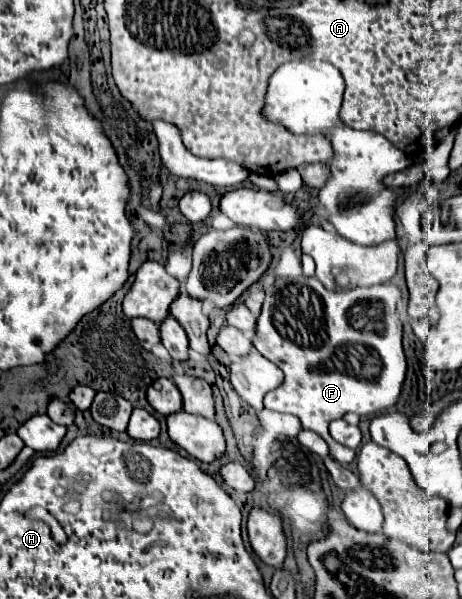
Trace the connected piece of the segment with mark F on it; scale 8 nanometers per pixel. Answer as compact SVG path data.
M276 277L274 285L266 287L266 299L258 317L256 335L252 339L254 347L258 347L264 357L268 357L284 371L282 385L264 397L264 407L298 417L304 429L316 431L328 443L332 459L350 465L356 453L330 437L328 423L332 419L340 419L348 411L368 415L392 407L398 401L406 377L406 357L402 351L402 321L396 311L396 305L402 299L402 291L394 283L356 287L346 291L328 291L316 277L296 277L290 283L296 287L284 287L286 279Z

